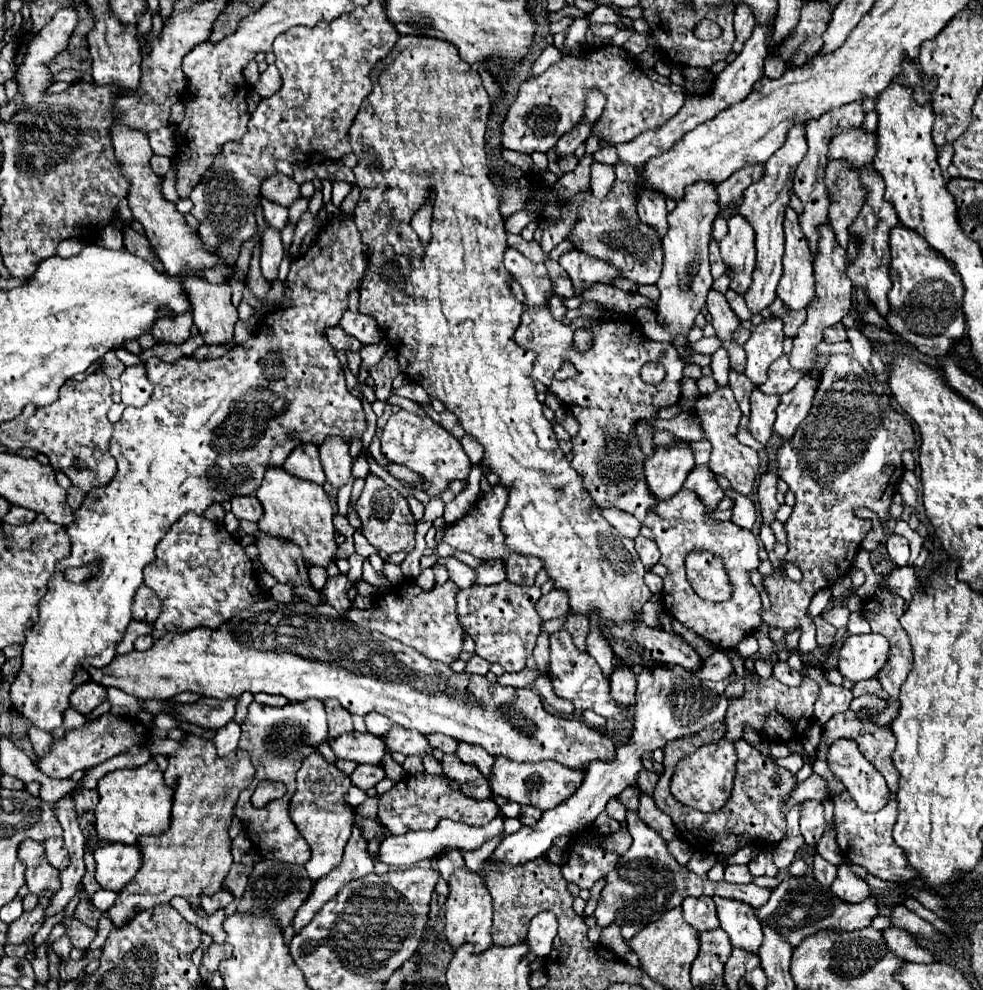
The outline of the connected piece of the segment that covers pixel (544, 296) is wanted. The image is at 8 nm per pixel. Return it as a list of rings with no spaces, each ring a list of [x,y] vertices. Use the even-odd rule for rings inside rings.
[[[515,248],[505,250],[505,268],[525,292],[523,308],[547,308],[551,298],[551,280],[543,264],[533,264]]]

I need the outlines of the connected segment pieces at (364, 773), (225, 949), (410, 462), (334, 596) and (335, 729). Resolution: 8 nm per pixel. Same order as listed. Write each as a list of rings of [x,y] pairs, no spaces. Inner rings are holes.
[[[359,764],[351,774],[351,782],[363,790],[377,786],[377,782],[381,782],[383,778],[385,778],[383,766],[373,766],[373,764]]]
[[[211,944],[207,948],[207,952],[203,954],[203,966],[213,972],[219,968],[221,960],[227,960],[229,958],[229,952],[231,952],[231,946],[229,944]]]
[[[405,410],[391,414],[379,440],[381,440],[381,452],[391,462],[407,466],[409,470],[421,474],[427,480],[427,484],[433,488],[433,492],[427,492],[429,496],[439,496],[441,490],[445,490],[451,480],[465,480],[469,474],[471,460],[463,452],[459,440],[455,440],[445,428],[435,424],[431,418],[419,418]],[[401,428],[407,430],[401,434]]]
[[[339,574],[335,578],[329,578],[321,596],[325,602],[329,602],[337,612],[347,612],[351,608],[351,602],[347,598],[347,588],[351,588],[353,582],[347,578],[347,574]]]
[[[325,700],[325,712],[327,712],[327,722],[329,722],[329,738],[337,738],[345,732],[353,732],[353,722],[351,714],[337,704],[337,700]]]

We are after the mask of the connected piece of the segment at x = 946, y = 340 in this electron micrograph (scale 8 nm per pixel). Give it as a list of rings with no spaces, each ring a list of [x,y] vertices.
[[[897,224],[891,230],[891,282],[893,282],[893,288],[889,292],[891,310],[885,316],[891,330],[927,356],[945,356],[951,350],[953,342],[961,340],[961,336],[965,336],[967,332],[965,314],[961,308],[963,284],[957,272],[953,272],[953,266],[949,264],[949,260],[945,260],[937,250],[929,248],[923,236],[917,236],[917,232]]]

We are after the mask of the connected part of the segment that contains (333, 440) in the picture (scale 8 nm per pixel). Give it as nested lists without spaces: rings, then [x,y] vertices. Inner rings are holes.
[[[329,436],[323,446],[319,446],[319,452],[327,482],[331,482],[335,490],[341,490],[351,480],[353,460],[349,456],[349,444],[339,436]]]

